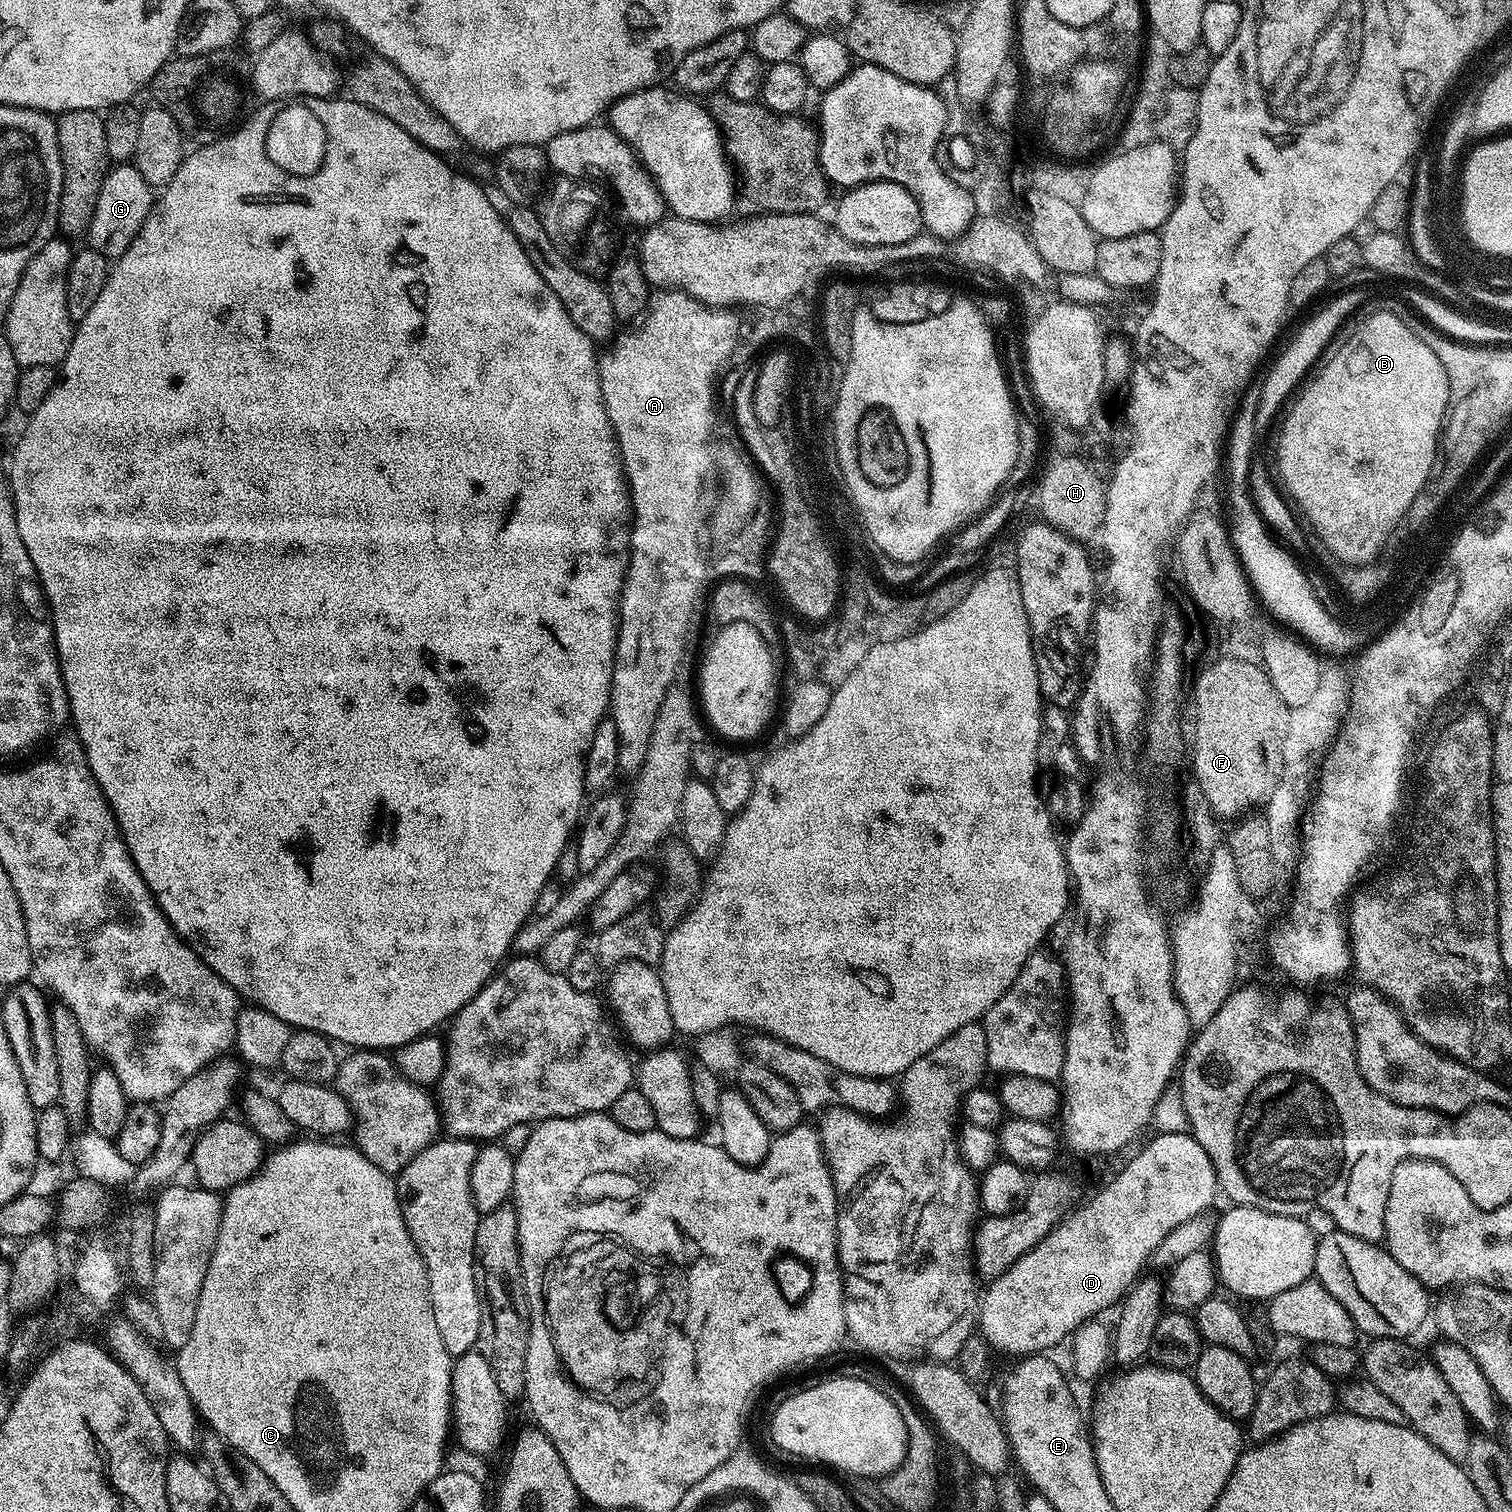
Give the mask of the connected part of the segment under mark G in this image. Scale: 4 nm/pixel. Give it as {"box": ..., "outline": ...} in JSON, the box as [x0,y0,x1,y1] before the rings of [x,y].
{"box":[86,162,154,258],"outline":[[[120,162],[109,171],[107,178],[102,182],[102,190],[98,194],[98,206],[94,206],[94,218],[90,222],[86,233],[87,247],[93,248],[98,254],[109,258],[121,256],[134,242],[138,230],[146,222],[154,207],[154,189],[148,185],[145,178],[131,163]]]}

